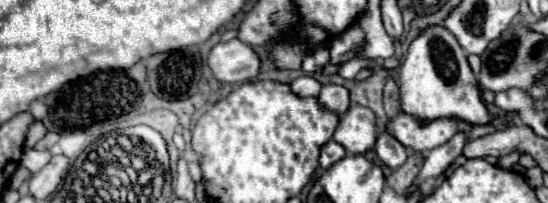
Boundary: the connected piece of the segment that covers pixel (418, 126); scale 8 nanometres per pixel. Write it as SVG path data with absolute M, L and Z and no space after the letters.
M399 114L387 124L387 130L407 148L425 152L449 142L457 132L469 132L471 122L459 118L437 118L437 120L417 120L411 114Z

